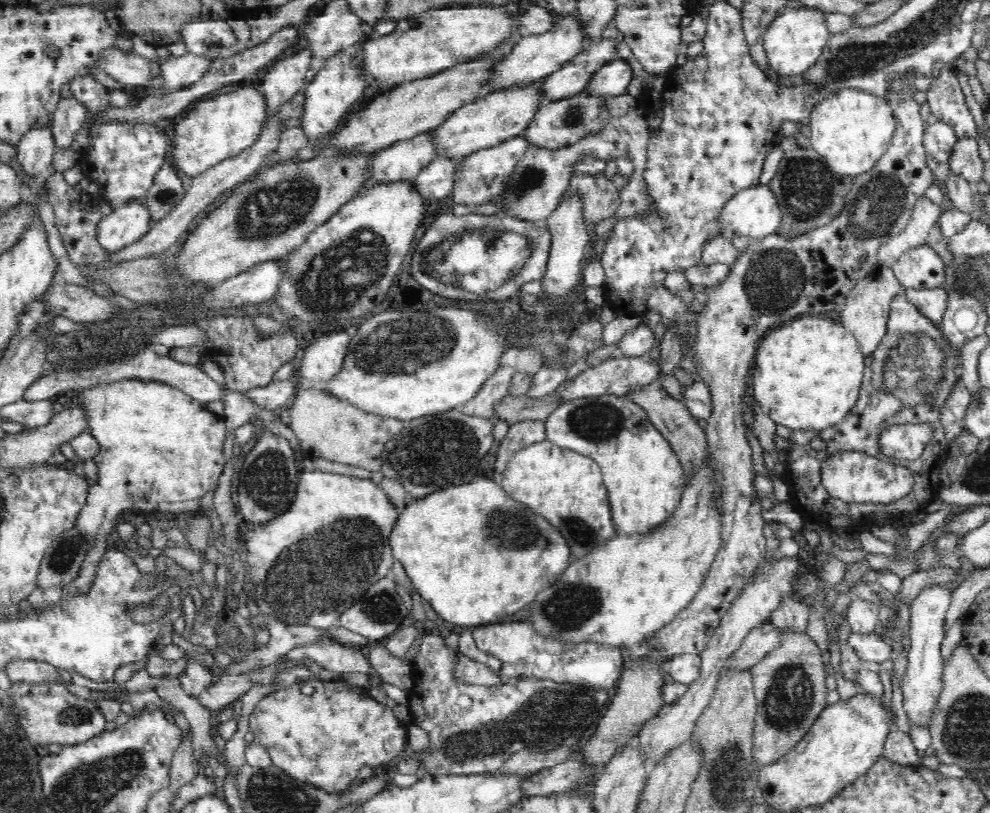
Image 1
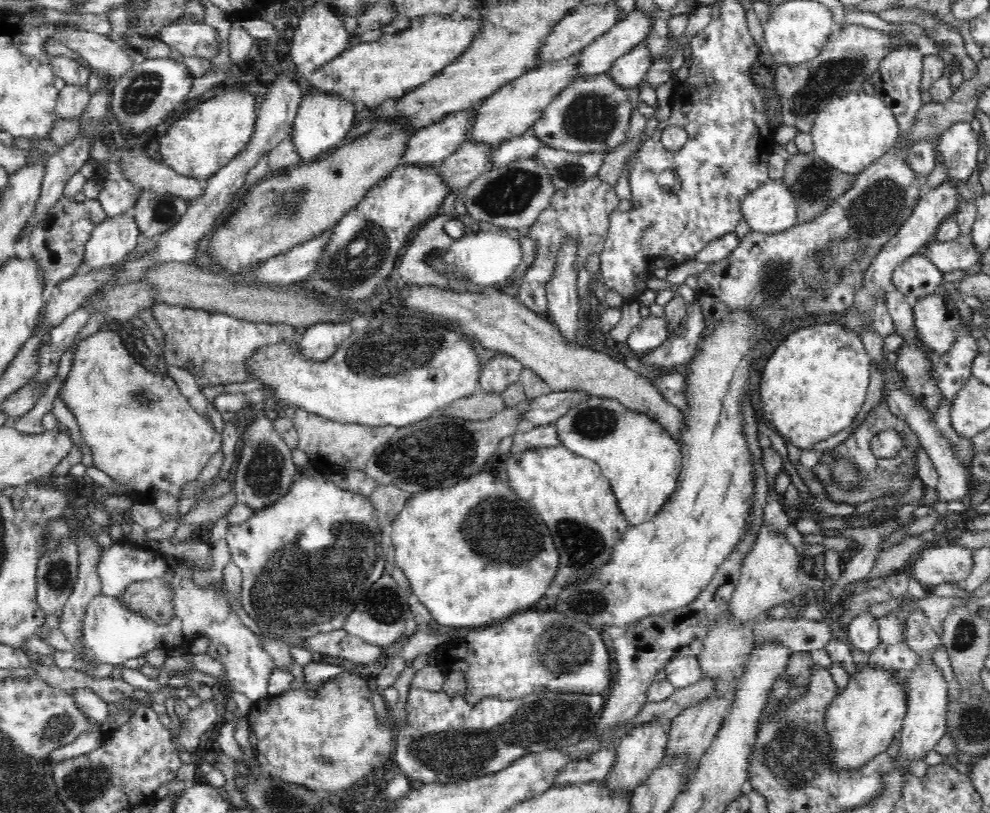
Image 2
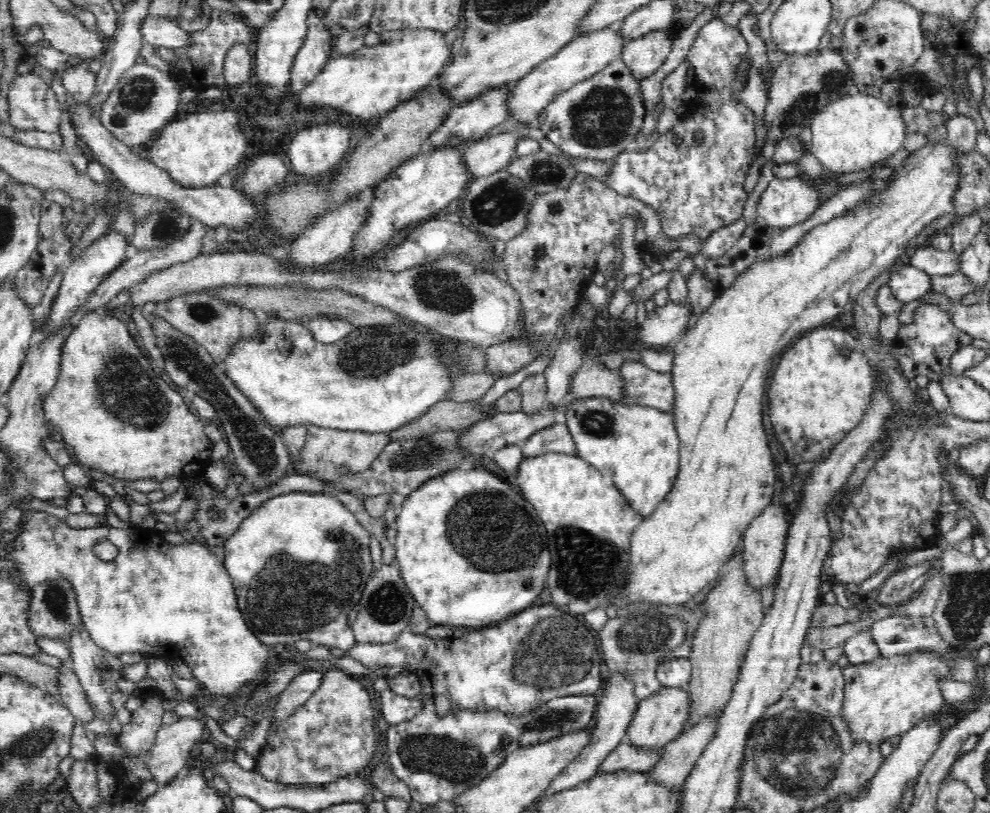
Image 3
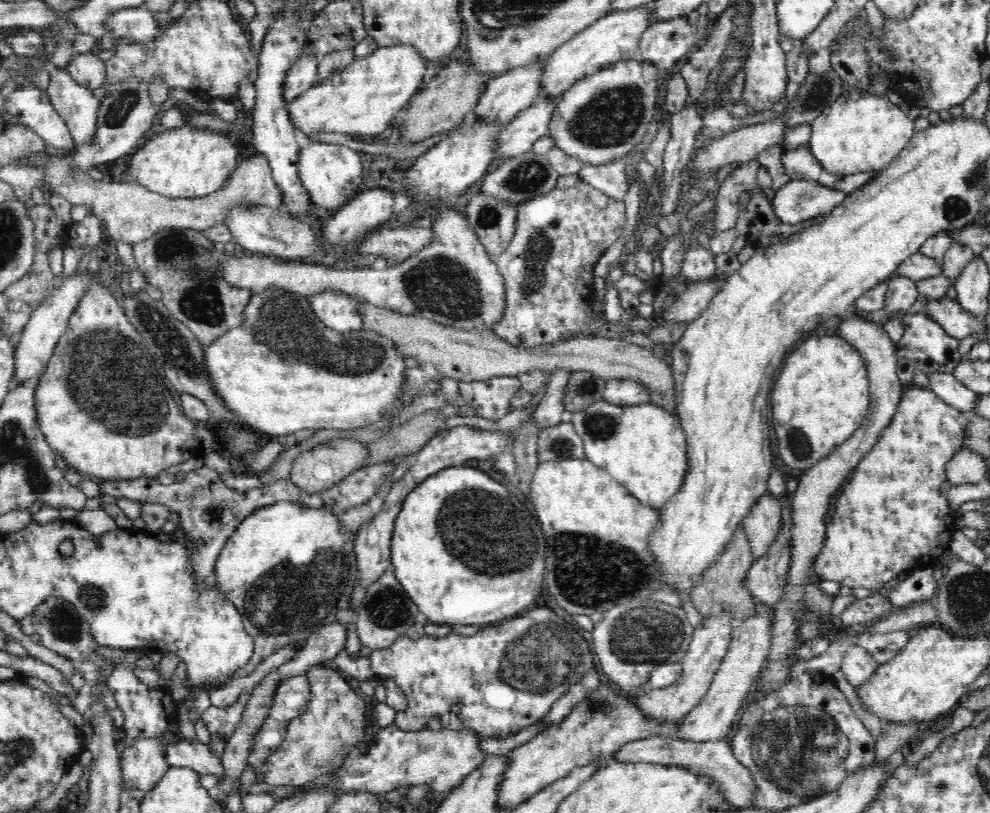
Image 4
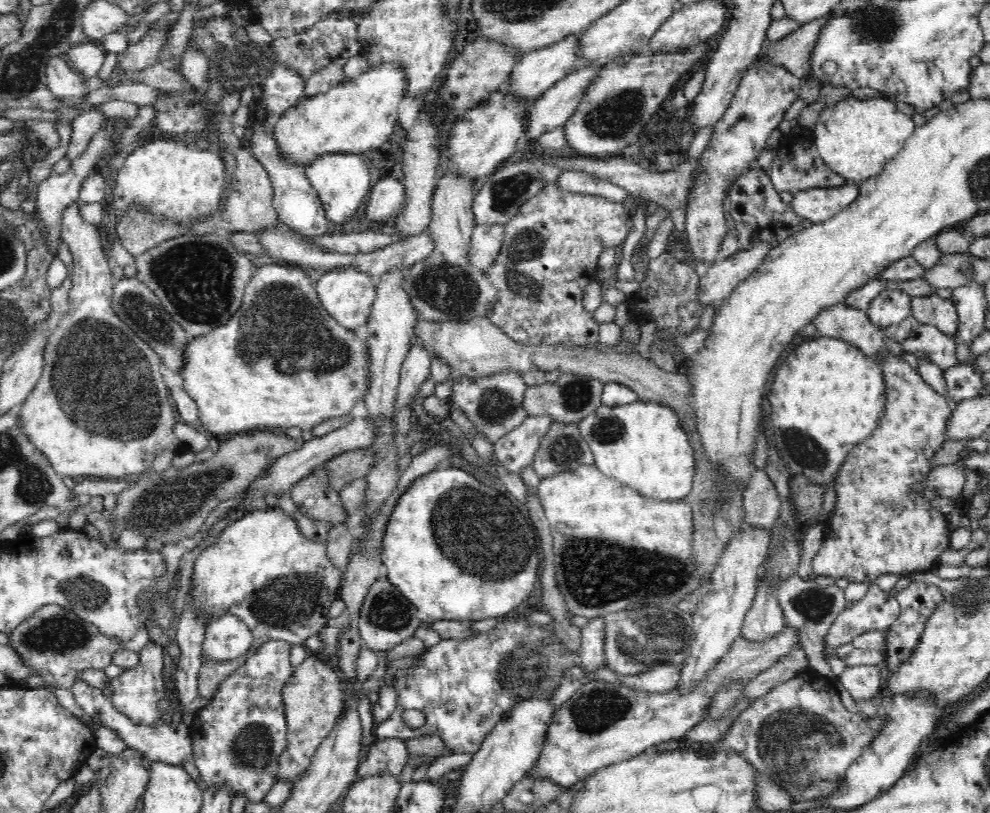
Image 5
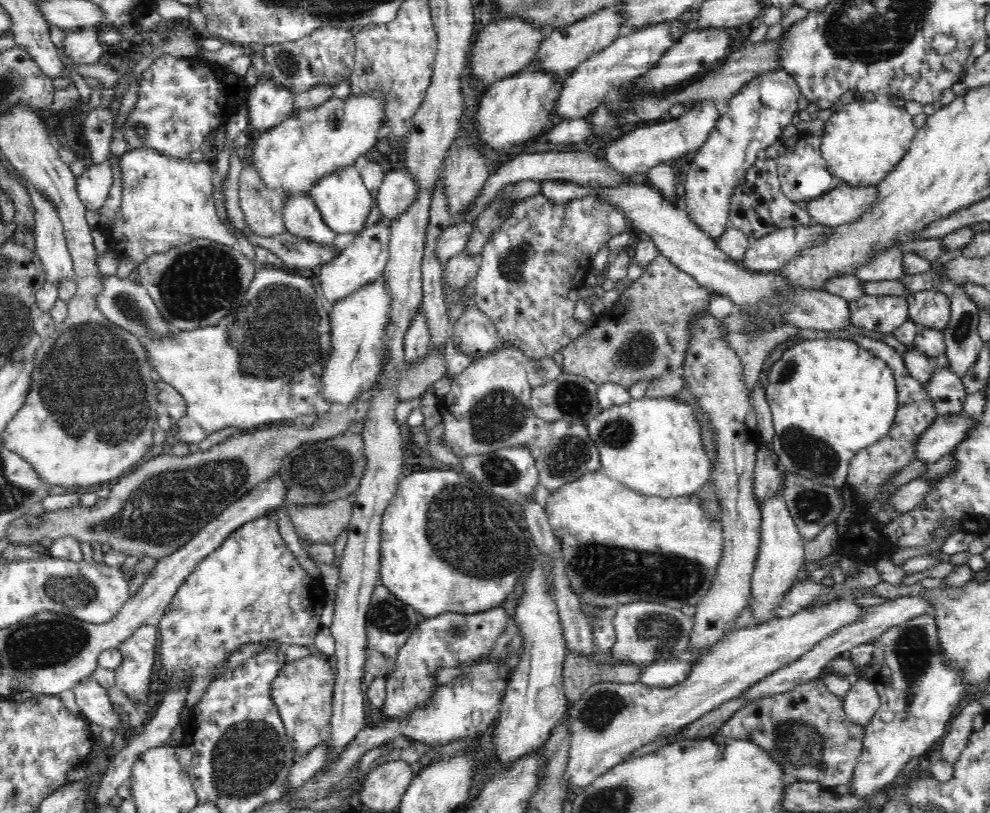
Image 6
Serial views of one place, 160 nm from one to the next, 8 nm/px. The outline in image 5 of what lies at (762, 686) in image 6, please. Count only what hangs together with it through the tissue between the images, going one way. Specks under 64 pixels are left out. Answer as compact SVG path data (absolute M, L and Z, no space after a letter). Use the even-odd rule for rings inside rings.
M874 583L869 585L866 595L852 606L847 607L836 618L830 633L826 636L824 652L836 649L853 642L856 636L860 636L866 630L888 630L900 616L900 605L895 597L889 596L888 589Z

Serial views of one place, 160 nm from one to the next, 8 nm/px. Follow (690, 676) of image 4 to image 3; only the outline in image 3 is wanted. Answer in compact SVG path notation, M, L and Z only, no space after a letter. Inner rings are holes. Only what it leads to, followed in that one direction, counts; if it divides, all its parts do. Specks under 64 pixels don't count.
M664 687L658 694L642 699L638 704L638 712L636 712L634 720L629 724L626 737L628 743L634 748L642 749L642 751L664 749L681 736L689 708L687 692L680 688Z

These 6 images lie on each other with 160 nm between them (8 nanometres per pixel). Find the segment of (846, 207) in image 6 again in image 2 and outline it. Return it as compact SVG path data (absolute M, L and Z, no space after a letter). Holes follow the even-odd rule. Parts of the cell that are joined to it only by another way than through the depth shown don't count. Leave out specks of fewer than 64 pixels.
M770 178L742 200L739 212L749 230L776 234L795 225L797 206L782 180Z

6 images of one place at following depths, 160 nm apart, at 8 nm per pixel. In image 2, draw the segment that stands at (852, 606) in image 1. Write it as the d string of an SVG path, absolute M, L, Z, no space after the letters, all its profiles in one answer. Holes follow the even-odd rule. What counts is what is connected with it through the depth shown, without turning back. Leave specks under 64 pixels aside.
M865 611L856 616L846 628L846 631L850 643L868 655L880 644L879 622L872 615L872 612Z

